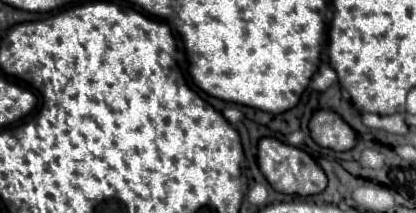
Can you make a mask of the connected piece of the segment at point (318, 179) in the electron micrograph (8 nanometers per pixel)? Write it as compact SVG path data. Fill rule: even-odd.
M263 137L259 141L259 169L265 175L265 179L269 181L269 185L279 191L279 193L289 193L289 195L315 195L321 193L327 187L327 177L323 173L323 169L313 161L313 157L293 145L281 143L279 139L273 137Z

